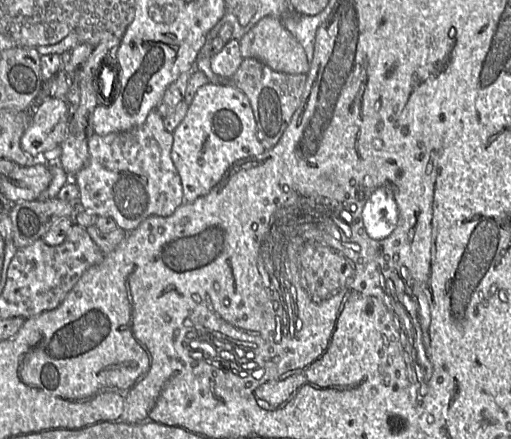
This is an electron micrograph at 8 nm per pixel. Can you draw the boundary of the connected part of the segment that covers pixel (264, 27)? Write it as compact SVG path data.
M266 16L255 24L240 40L242 58L255 58L272 70L286 74L307 74L310 62L301 44L283 25L281 17Z

